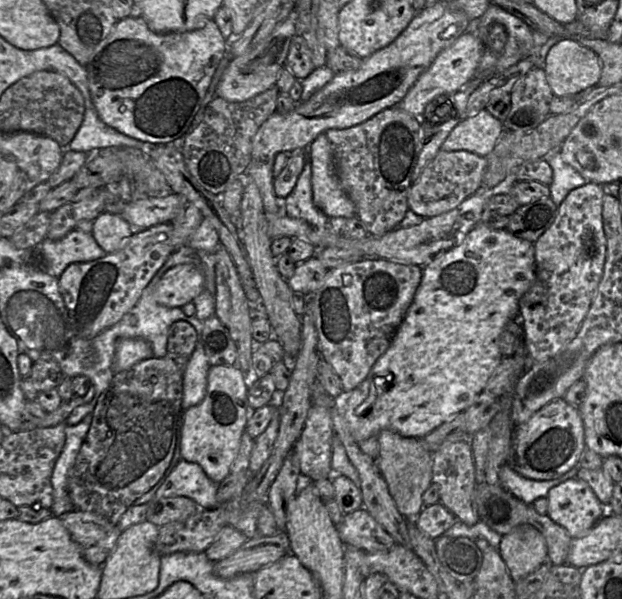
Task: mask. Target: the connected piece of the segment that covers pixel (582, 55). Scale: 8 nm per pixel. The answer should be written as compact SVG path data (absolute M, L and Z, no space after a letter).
M562 38L548 51L543 70L555 96L576 96L598 85L602 64L594 51Z

